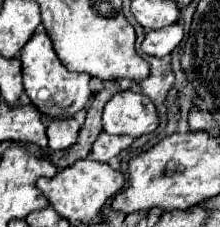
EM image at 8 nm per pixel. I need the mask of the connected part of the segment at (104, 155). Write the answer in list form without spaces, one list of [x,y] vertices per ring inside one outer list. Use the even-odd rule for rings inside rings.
[[[103,133],[103,135],[99,135],[97,143],[93,145],[93,149],[91,149],[91,157],[93,157],[95,161],[109,163],[109,161],[111,161],[113,157],[117,157],[123,149],[127,149],[131,143],[133,143],[133,139],[127,137],[127,135],[113,137],[113,135]]]

